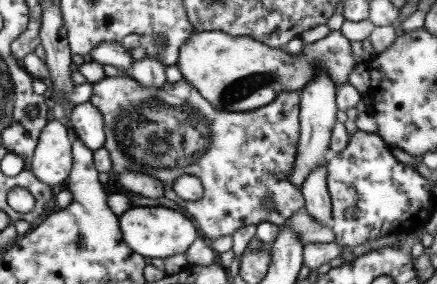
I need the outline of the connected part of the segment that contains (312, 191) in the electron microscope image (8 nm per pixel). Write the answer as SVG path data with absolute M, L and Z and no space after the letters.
M322 162L310 176L304 180L300 192L304 198L304 212L308 212L316 222L322 226L332 226L332 200L326 188L326 176L328 176L328 166Z

